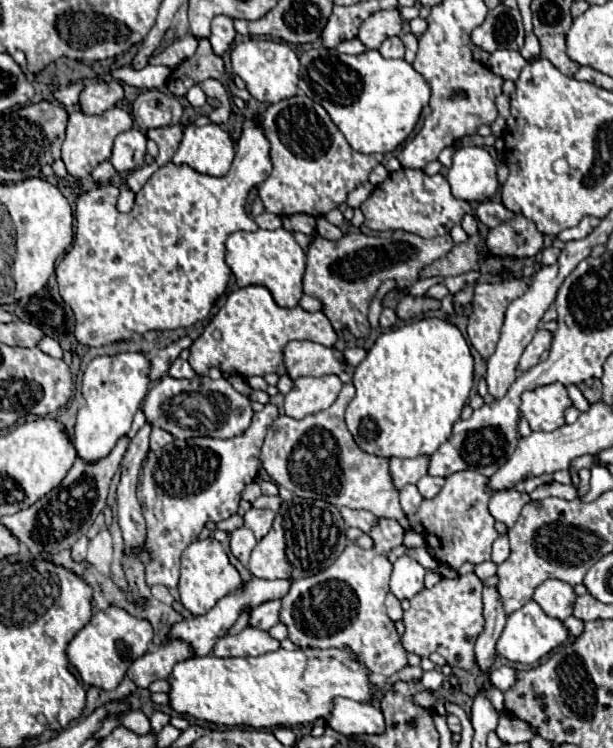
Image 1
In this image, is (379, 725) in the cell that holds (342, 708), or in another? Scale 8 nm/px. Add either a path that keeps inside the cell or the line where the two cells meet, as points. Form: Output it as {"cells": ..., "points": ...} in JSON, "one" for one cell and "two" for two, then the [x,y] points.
{"cells":"one","points":[[371,713]]}

